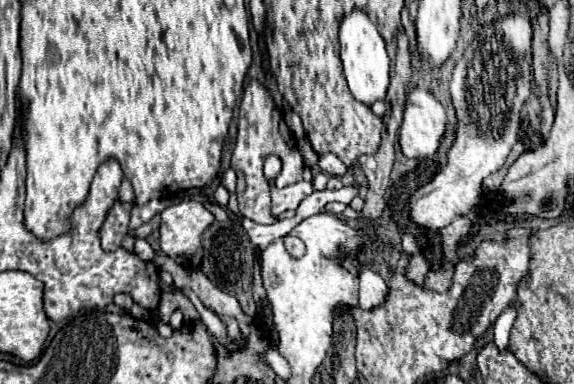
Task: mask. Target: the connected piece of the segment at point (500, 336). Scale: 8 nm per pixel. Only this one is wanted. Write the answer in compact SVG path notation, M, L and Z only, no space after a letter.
M509 304L495 320L495 344L499 346L499 350L505 350L509 344L509 332L515 322L515 316L517 316L515 304Z

